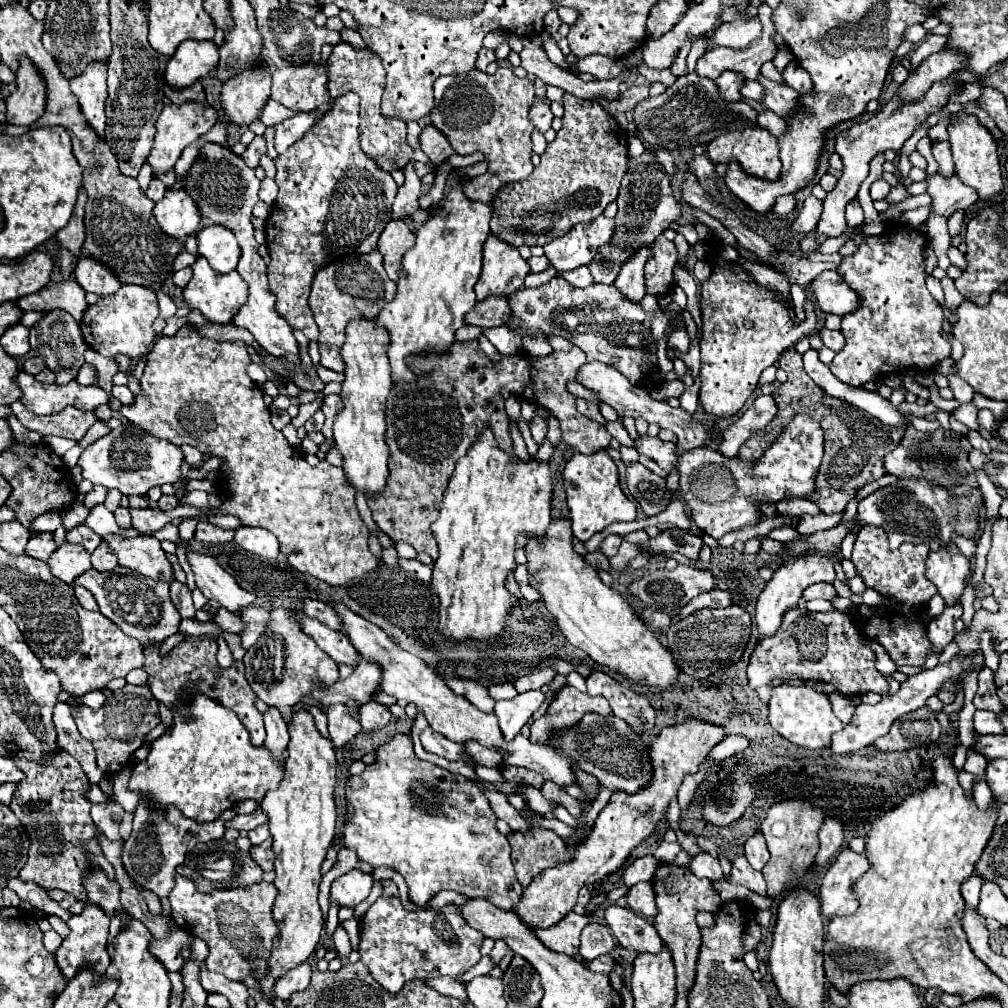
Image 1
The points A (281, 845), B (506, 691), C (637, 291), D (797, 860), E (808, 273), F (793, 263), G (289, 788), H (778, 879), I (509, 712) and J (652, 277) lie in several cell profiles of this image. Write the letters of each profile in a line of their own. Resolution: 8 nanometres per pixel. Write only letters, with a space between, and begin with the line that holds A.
A G
B
C
D H
E F
I
J

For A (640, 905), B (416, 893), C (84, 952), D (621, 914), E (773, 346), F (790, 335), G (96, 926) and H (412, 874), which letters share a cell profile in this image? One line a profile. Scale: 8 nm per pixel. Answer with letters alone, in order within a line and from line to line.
A
B H
C G
D
E F

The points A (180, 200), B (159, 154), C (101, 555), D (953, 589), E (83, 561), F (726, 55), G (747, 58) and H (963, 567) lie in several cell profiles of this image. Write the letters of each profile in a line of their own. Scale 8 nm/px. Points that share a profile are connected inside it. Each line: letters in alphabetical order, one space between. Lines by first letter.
A
B
C
D H
E
F G

